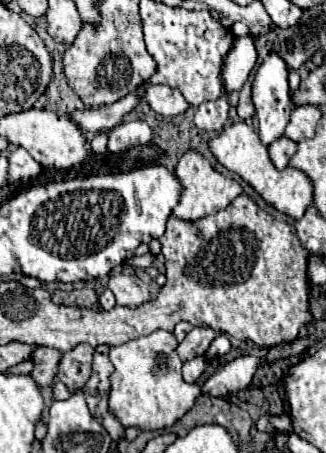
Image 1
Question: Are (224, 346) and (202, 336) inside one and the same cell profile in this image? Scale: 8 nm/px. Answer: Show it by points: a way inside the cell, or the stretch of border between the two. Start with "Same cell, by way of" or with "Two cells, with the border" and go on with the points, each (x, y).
Two cells, with the border (204, 355), (209, 349), (209, 346), (211, 345), (212, 341), (223, 333)

